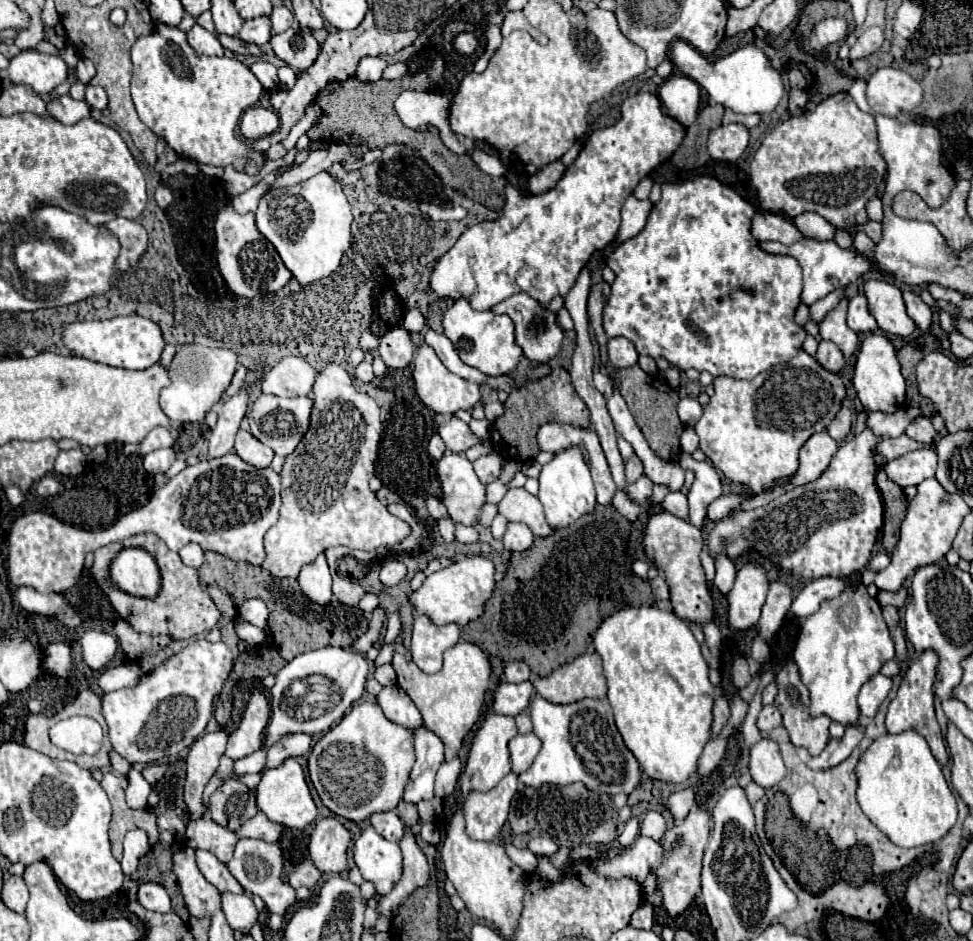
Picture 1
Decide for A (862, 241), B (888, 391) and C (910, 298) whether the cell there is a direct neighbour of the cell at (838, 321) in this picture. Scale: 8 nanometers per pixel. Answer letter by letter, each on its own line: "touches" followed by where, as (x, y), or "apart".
A: apart
B: touches (858, 345)
C: apart

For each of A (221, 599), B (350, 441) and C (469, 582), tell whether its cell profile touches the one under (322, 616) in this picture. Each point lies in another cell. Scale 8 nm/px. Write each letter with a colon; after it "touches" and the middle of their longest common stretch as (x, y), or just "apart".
A: touches (221, 588)
B: touches (275, 576)
C: apart

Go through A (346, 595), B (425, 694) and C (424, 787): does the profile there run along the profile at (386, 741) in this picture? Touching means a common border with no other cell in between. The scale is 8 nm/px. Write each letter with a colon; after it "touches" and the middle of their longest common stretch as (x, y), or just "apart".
A: apart
B: apart
C: touches (412, 763)

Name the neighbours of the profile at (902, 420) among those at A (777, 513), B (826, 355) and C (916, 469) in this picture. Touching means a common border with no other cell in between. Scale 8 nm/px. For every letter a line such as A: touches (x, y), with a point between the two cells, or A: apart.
A: touches (875, 433)
B: apart
C: apart

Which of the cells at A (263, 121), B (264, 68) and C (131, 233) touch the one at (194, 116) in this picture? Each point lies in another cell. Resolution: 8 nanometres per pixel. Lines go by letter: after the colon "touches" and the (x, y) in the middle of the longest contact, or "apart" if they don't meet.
A: touches (240, 121)
B: touches (256, 77)
C: apart

